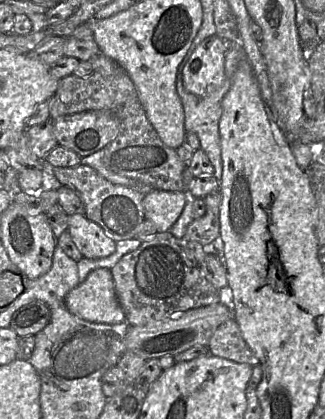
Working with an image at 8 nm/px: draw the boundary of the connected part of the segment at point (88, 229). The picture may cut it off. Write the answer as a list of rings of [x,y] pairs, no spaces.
[[[85,215],[68,216],[68,231],[77,249],[84,258],[97,260],[111,256],[116,251],[116,243],[97,223]]]

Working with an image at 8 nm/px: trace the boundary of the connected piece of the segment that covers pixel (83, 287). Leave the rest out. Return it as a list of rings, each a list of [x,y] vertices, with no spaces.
[[[109,269],[92,271],[66,295],[65,305],[71,314],[88,322],[115,325],[126,321]]]

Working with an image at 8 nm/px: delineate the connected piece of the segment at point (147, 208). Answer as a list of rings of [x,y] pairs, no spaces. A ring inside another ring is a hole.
[[[150,190],[143,198],[145,219],[155,224],[158,233],[169,232],[189,199],[186,192]]]

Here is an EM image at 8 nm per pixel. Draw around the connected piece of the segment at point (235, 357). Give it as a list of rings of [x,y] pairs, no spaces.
[[[234,319],[225,321],[217,328],[207,347],[212,356],[245,363],[252,367],[260,365],[259,359],[245,342]]]

